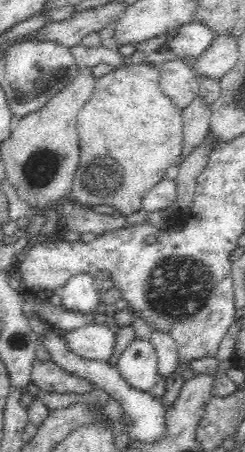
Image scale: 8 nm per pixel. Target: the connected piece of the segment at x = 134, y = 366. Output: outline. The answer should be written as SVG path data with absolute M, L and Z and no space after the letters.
M148 339L133 340L120 354L116 367L130 386L150 392L158 378L156 347Z

